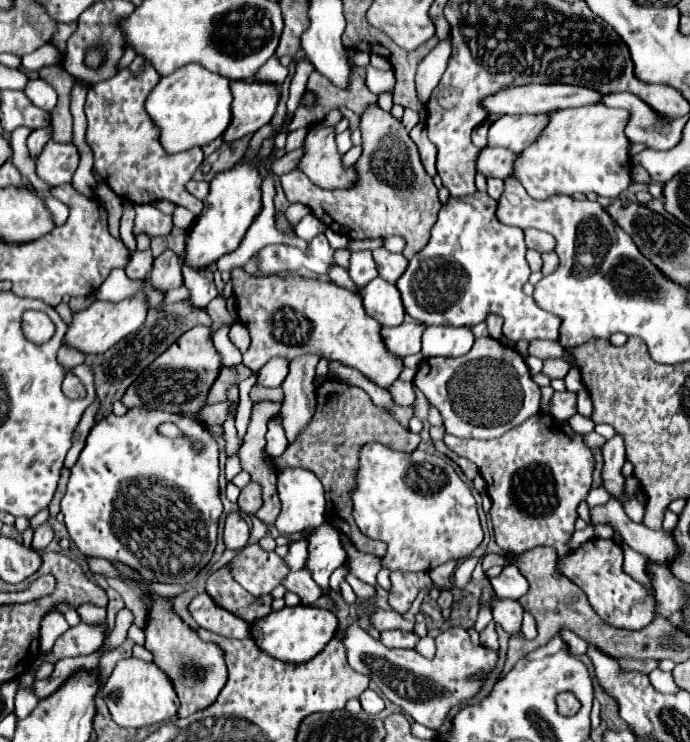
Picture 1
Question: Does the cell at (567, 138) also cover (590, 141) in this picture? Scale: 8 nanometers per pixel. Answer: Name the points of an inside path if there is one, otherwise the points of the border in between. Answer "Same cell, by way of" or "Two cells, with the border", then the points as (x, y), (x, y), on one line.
Same cell, by way of (578, 145)

